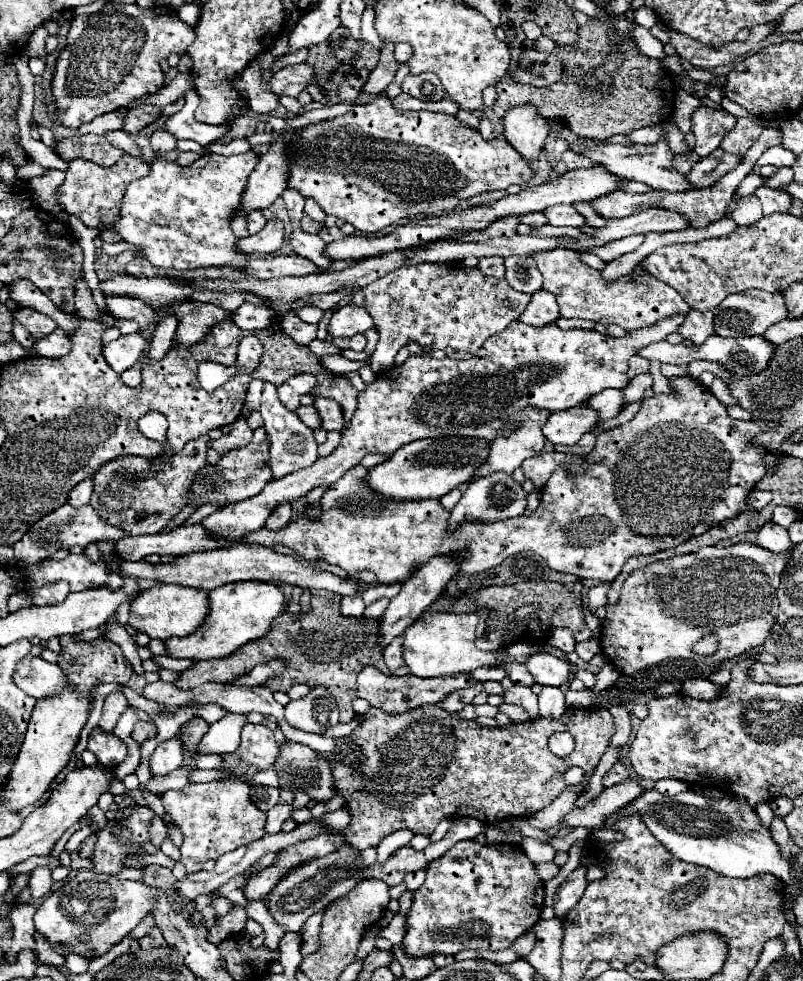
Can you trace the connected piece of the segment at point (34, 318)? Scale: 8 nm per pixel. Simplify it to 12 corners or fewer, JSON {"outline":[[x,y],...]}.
{"outline":[[29,309],[15,313],[35,339],[57,329],[53,319]]}

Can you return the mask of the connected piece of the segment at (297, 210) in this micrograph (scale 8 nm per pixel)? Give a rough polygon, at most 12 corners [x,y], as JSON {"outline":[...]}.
{"outline":[[287,189],[283,197],[289,219],[299,223],[303,217],[303,197]]}

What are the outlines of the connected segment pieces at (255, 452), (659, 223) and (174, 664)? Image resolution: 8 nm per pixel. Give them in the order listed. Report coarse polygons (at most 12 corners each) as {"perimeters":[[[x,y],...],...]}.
{"perimeters":[[[265,429],[207,463],[189,491],[191,507],[225,507],[273,480]],[[651,207],[609,219],[581,247],[601,247],[637,233],[681,231],[691,223],[683,213]],[[169,655],[151,657],[161,669],[185,671],[193,661],[177,661]]]}

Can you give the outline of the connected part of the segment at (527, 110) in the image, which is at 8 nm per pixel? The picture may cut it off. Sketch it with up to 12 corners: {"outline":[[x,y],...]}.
{"outline":[[531,105],[511,109],[505,139],[535,161],[549,135]]}

